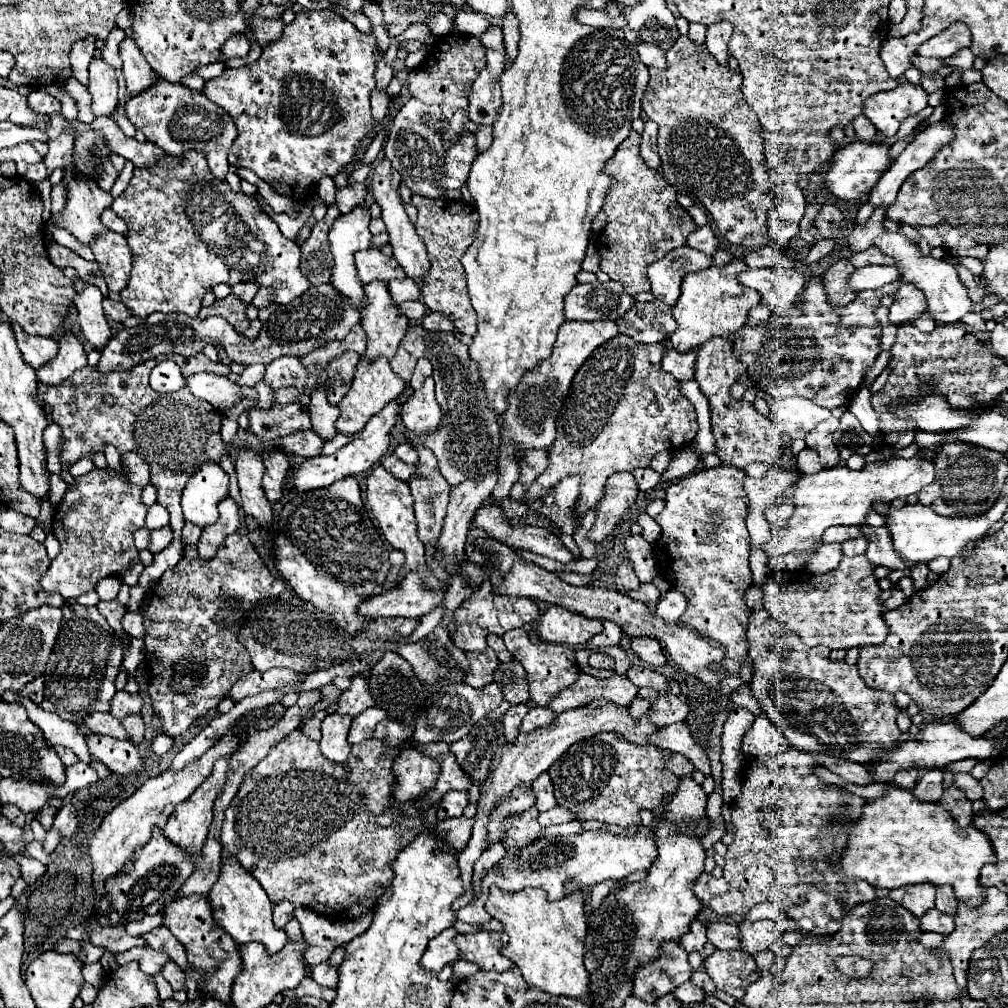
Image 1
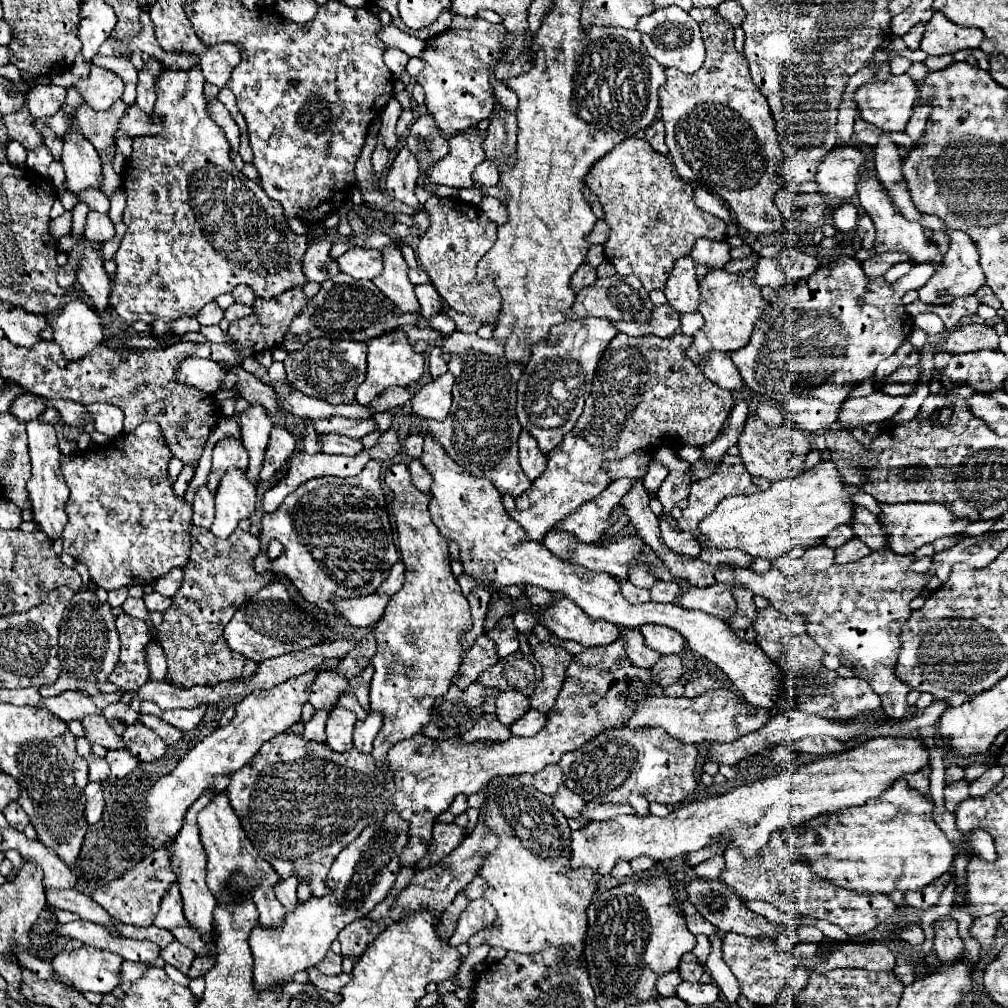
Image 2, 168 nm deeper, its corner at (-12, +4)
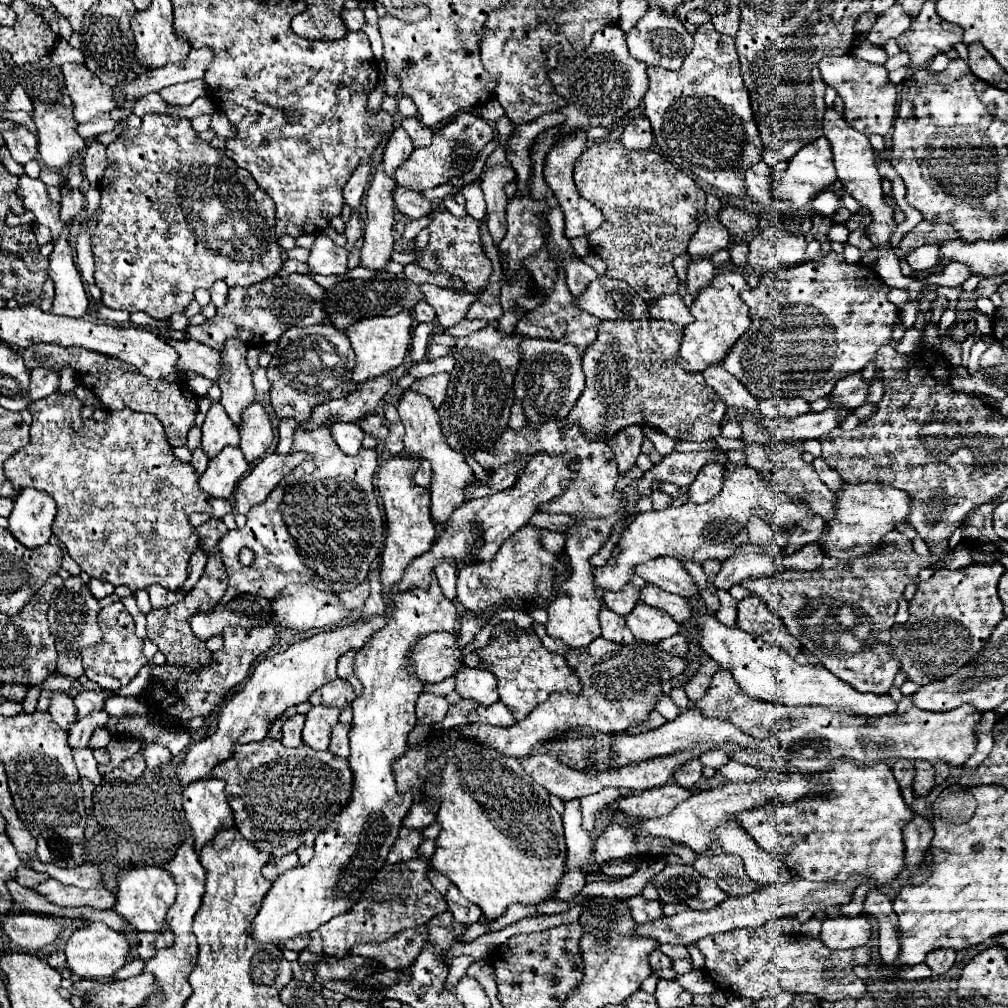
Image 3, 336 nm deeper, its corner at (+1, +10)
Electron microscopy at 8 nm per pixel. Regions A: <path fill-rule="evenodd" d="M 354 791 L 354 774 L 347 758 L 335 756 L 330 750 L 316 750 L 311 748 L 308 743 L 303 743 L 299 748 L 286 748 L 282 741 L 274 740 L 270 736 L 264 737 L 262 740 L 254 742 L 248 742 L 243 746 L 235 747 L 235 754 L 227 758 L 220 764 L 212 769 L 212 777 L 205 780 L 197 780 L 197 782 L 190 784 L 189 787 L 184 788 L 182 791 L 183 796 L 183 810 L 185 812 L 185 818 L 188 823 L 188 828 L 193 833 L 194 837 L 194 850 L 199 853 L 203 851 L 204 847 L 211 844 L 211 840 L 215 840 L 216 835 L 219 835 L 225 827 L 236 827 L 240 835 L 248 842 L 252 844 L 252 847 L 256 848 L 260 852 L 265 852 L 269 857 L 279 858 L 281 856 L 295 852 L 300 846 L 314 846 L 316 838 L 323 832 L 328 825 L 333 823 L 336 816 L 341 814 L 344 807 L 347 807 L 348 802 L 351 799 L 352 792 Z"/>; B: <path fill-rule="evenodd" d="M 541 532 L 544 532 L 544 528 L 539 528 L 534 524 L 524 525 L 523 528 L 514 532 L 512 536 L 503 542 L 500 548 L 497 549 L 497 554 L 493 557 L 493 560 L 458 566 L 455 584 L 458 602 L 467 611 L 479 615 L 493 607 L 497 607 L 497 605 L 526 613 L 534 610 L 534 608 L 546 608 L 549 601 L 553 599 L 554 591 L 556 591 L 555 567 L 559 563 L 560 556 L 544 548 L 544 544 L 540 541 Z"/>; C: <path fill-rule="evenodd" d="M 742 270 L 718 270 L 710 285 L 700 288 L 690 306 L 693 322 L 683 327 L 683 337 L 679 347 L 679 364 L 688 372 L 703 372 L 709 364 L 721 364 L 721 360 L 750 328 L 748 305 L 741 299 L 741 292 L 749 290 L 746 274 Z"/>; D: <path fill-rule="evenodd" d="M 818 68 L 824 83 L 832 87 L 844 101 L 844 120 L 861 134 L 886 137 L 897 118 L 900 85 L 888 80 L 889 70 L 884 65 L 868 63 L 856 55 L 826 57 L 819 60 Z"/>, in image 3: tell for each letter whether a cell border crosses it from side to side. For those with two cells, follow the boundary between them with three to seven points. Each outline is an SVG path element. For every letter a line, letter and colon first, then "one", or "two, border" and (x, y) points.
A: two, border (212, 777), (218, 777), (224, 783), (224, 794), (231, 810), (234, 825)
B: one
C: one
D: one

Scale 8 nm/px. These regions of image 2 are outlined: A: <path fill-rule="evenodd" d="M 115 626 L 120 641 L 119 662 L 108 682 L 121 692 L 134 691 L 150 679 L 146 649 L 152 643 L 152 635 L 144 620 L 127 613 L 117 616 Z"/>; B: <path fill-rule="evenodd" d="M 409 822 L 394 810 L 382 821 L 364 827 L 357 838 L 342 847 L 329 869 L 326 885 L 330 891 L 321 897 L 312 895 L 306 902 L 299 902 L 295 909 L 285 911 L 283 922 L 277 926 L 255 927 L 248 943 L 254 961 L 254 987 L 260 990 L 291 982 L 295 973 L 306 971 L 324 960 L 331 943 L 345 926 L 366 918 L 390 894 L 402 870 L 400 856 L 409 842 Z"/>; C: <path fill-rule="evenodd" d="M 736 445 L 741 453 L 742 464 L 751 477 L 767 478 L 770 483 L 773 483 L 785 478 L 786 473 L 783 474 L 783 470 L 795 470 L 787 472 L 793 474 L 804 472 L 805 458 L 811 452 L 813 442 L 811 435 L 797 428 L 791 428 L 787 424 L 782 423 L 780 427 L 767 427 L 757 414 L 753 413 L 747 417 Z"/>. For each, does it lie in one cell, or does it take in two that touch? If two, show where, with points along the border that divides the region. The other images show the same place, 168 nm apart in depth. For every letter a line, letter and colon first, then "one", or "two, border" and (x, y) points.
A: one
B: one
C: one

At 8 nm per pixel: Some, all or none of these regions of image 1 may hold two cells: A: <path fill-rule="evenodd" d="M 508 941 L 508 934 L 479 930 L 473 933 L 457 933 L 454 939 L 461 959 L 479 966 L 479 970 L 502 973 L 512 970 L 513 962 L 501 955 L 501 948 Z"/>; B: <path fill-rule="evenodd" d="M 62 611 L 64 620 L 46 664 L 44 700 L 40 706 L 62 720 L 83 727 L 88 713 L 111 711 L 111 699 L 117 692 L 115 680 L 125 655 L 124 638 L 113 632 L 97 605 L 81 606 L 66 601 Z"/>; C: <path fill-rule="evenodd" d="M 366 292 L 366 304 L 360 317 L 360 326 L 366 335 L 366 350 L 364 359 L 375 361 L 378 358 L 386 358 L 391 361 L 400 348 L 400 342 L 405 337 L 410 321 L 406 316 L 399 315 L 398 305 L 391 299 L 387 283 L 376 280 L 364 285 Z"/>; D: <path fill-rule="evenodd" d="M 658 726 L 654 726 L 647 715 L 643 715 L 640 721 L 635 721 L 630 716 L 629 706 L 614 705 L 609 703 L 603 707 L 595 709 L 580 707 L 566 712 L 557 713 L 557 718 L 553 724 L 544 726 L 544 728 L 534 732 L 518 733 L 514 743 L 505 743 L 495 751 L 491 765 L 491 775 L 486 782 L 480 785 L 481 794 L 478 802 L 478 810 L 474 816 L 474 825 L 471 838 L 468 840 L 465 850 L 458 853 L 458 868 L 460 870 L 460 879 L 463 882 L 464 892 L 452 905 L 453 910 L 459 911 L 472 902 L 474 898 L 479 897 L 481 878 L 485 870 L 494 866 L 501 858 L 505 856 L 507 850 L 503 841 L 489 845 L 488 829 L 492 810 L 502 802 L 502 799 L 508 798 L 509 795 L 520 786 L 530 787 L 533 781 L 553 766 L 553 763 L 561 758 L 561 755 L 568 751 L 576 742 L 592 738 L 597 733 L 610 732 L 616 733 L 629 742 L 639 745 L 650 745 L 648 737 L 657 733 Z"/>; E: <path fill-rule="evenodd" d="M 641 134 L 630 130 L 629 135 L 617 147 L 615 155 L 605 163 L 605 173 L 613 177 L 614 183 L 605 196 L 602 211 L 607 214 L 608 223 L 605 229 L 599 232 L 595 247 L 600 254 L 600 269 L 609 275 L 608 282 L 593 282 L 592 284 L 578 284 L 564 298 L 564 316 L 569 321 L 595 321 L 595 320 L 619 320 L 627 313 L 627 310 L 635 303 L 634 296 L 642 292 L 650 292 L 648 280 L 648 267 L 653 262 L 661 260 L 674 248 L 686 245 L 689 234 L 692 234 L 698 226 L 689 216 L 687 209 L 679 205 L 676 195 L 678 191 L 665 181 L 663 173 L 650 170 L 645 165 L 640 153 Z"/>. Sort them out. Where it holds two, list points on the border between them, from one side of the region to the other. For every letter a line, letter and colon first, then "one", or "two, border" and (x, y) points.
A: one
B: one
C: one
D: two, border (490, 845), (473, 865), (471, 882), (474, 897)
E: two, border (609, 279), (618, 281), (623, 286), (623, 289), (633, 297)

